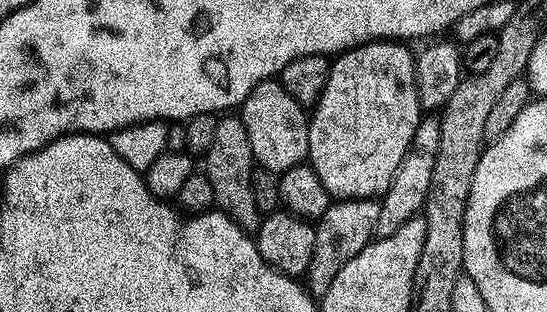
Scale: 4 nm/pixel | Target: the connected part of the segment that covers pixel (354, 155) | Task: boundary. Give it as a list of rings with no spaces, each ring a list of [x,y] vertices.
[[[392,39],[369,41],[366,45],[358,45],[355,49],[347,49],[345,53],[339,54],[339,56],[329,64],[326,87],[322,91],[318,103],[310,113],[310,120],[308,122],[308,155],[306,158],[307,164],[312,166],[312,170],[318,175],[318,179],[322,179],[322,187],[326,187],[329,198],[379,198],[390,187],[390,183],[394,179],[394,175],[398,171],[402,159],[408,153],[409,149],[412,148],[412,140],[414,139],[414,135],[418,131],[418,127],[422,120],[422,110],[420,108],[418,89],[416,87],[416,59],[413,50],[408,50],[404,45],[407,44],[397,43]]]

